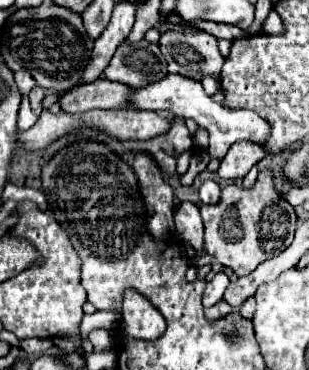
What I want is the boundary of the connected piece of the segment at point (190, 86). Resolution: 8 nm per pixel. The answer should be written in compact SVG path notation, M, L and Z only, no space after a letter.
M167 73L163 79L153 81L145 87L133 89L133 95L129 97L131 109L135 111L171 111L175 115L181 115L185 119L195 119L199 127L205 127L209 131L209 149L207 153L211 159L223 159L229 147L237 141L253 141L257 145L263 145L265 137L269 135L269 123L265 123L257 113L247 109L225 109L223 105L215 103L205 91L201 81L195 81L191 77Z

